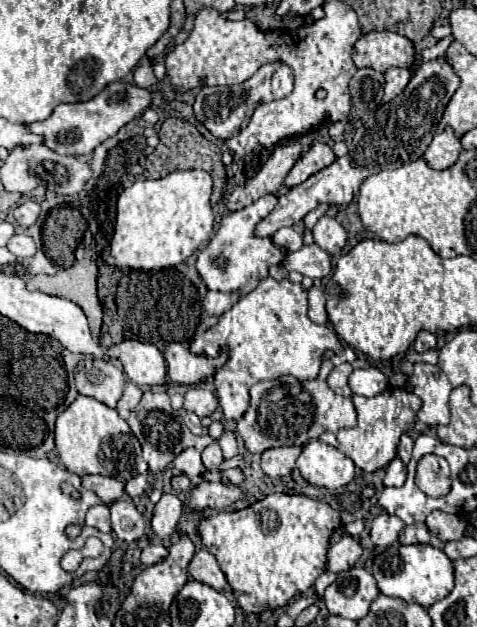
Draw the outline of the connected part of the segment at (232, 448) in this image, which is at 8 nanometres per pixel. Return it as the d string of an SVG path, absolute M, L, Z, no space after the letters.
M223 431L223 435L219 437L219 445L221 445L221 449L223 449L223 455L225 455L225 459L229 459L229 457L235 457L237 453L239 453L239 449L237 449L237 435L235 435L235 431Z

